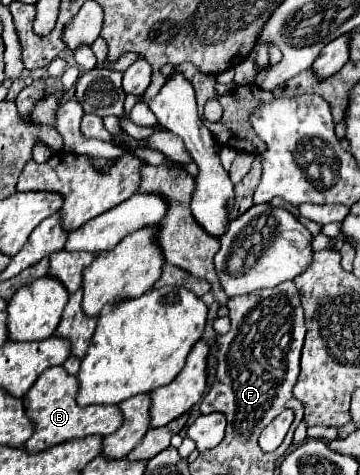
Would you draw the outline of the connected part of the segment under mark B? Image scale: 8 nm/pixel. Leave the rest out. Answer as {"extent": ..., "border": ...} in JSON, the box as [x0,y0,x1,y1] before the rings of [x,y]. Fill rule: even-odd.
{"extent":[24,367,122,453],"border":[[[50,367],[36,379],[32,389],[24,395],[24,409],[28,409],[28,419],[32,421],[32,425],[36,425],[36,433],[32,433],[32,437],[24,445],[28,453],[40,453],[64,441],[82,439],[88,435],[106,437],[122,425],[122,415],[116,405],[80,407],[76,403],[76,393],[78,379],[74,375],[68,375],[64,367]]]}

